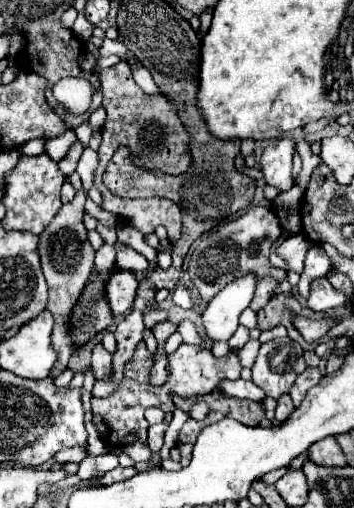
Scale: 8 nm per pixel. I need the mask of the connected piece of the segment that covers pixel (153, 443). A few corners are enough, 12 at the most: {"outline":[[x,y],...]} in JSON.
{"outline":[[169,424],[149,426],[147,444],[153,452],[163,446],[163,434]]}

